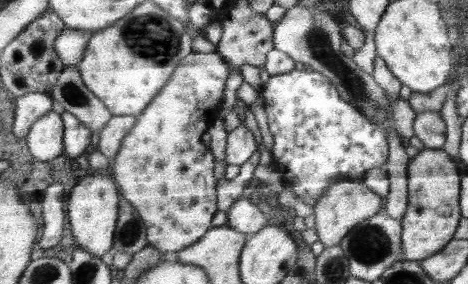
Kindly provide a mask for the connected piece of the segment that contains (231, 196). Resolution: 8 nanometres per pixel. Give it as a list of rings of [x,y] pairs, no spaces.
[[[260,149],[255,150],[251,159],[241,164],[239,174],[233,179],[217,179],[217,210],[228,212],[230,205],[242,197],[243,190],[254,177],[253,171],[259,163]]]

